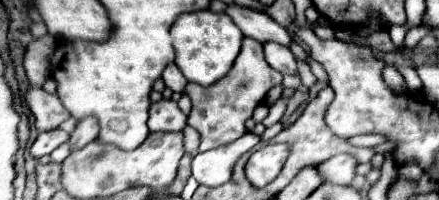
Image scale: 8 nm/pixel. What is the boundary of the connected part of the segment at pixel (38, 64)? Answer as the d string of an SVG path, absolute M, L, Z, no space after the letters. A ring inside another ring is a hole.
M50 34L30 42L26 56L24 56L24 68L26 68L26 76L28 76L28 82L32 88L42 86L44 80L50 76L48 56L52 54L54 44L56 44L56 40Z

